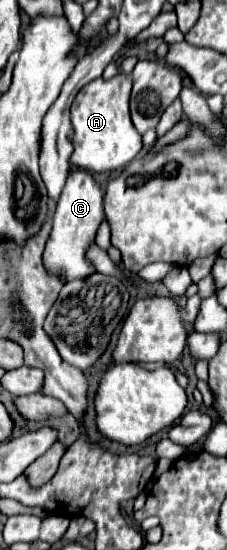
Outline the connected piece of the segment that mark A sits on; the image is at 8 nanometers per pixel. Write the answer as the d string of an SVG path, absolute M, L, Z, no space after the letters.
M117 73L111 79L97 77L81 93L77 93L71 109L71 123L75 129L73 135L73 155L71 163L89 171L103 173L125 167L141 151L141 135L133 129L129 117L129 93L131 79L123 73Z

